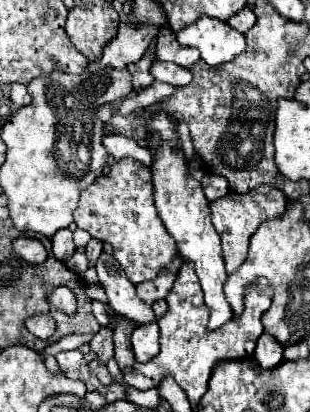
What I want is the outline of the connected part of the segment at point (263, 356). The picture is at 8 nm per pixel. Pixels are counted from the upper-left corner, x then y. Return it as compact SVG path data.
M264 332L262 338L258 340L256 344L256 350L254 350L254 358L258 360L258 364L262 368L274 368L282 362L282 352L284 348L280 344L274 342L276 338L272 338L272 334Z

